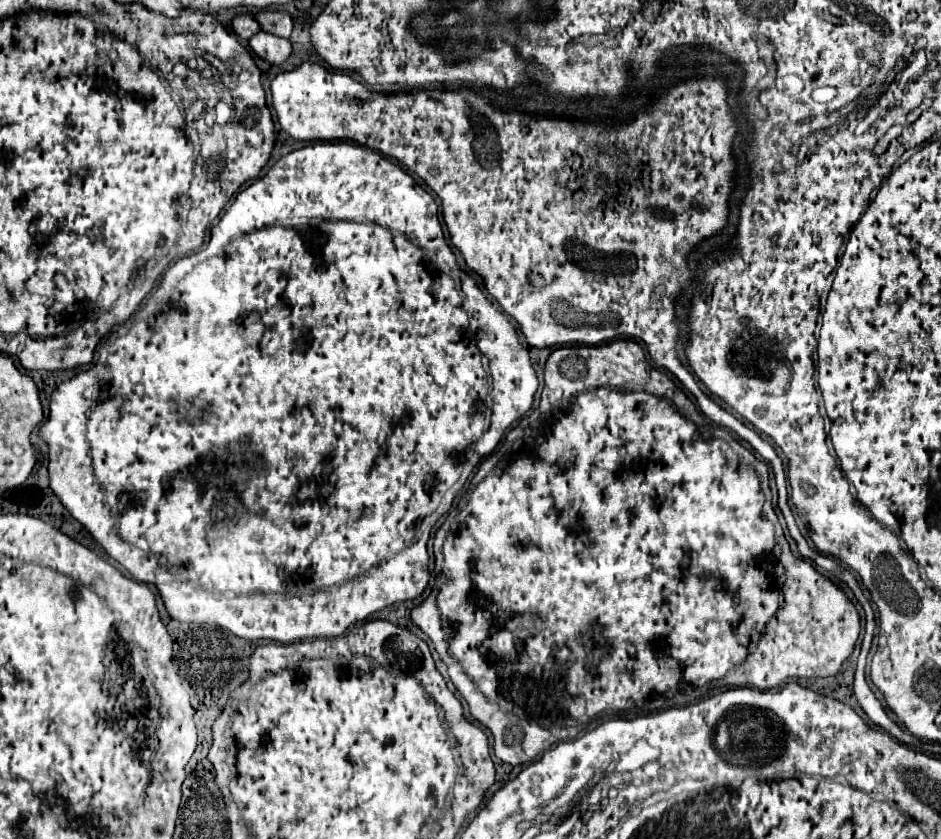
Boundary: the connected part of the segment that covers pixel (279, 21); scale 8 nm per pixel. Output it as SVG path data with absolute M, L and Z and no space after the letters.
M262 10L262 12L254 14L254 18L264 32L274 34L274 36L290 38L292 18L290 18L288 12L284 12L284 10Z

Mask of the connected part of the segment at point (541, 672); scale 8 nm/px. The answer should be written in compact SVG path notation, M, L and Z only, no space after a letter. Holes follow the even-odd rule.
M610 340L610 342L606 342L606 344L600 344L600 346L582 346L582 344L578 344L578 346L566 346L566 348L556 348L556 350L554 350L554 352L552 352L552 354L550 354L550 356L548 356L548 362L546 362L546 368L544 368L544 390L542 390L542 400L544 400L544 402L542 402L542 404L540 404L540 406L538 406L538 410L536 410L536 412L538 412L538 414L546 414L546 412L548 412L548 416L544 416L544 420L536 420L536 422L532 422L532 424L528 424L528 418L522 418L522 420L520 420L520 426L518 426L518 428L516 428L516 430L514 430L514 432L512 432L512 434L510 434L510 436L506 436L506 438L504 438L504 444L502 444L502 446L500 446L500 448L498 448L498 450L496 450L496 452L494 452L494 454L490 454L490 456L488 456L488 458L486 458L486 460L484 460L484 462L482 462L482 466L480 466L480 468L478 468L478 474L476 474L476 480L474 480L474 486L472 486L472 492L470 492L470 500L468 500L468 506L466 506L466 510L464 510L464 512L462 512L462 516L466 516L466 524L456 524L456 526L454 526L454 528L450 528L450 530L448 530L448 528L446 528L446 526L442 526L442 528L440 528L440 534L444 534L444 538L442 538L442 540L444 540L444 542L442 542L442 544L440 544L440 546L444 546L444 548L442 548L442 554L444 554L444 567L443 567L443 580L444 580L444 584L442 584L442 586L440 586L440 594L438 594L438 591L439 591L439 589L438 589L438 588L436 588L436 589L435 589L435 588L434 588L434 590L432 590L432 592L430 592L430 594L428 594L428 598L426 598L426 600L424 600L424 602L422 602L422 604L418 604L418 606L416 606L416 608L412 608L412 614L410 614L410 618L412 618L412 622L414 622L414 624L416 624L416 626L418 626L418 628L420 628L420 630L422 630L422 632L424 632L424 634L428 634L428 638L430 638L430 640L432 640L432 644L434 644L434 648L436 648L436 652L438 652L438 654L440 654L440 658L442 658L442 660L444 660L444 664L446 664L446 666L448 666L448 674L450 674L450 680L452 680L452 684L454 684L454 686L456 686L456 690L458 690L458 692L460 692L460 694L462 694L462 698L464 698L464 700L466 700L466 702L468 702L468 706L470 706L470 714L472 714L472 718L476 718L476 720L478 720L478 722L480 722L480 724L482 724L482 726L486 726L486 728L490 728L490 732L492 732L492 734L494 734L494 754L496 754L496 756L498 756L498 758L500 758L500 760L502 760L502 762L506 762L506 764L512 764L512 766L520 766L520 764L530 764L530 762L534 762L534 760L538 760L538 758L540 758L540 754L542 754L542 752L544 752L544 750L548 750L548 748L550 748L550 746L552 746L552 744L556 744L556 742L560 742L560 740L562 740L562 736L560 736L560 734L558 734L558 732L554 732L554 730L546 730L546 728L568 728L568 726L584 726L584 724L588 724L588 723L589 723L589 722L590 722L590 721L591 721L591 720L592 720L592 719L593 719L593 718L594 718L594 717L595 717L595 716L597 716L597 715L599 715L599 714L601 714L601 713L603 713L603 712L605 712L605 711L609 711L609 710L613 710L613 711L621 711L621 710L628 710L628 708L632 708L632 706L636 706L636 704L640 704L640 702L644 702L644 700L650 700L650 698L656 698L656 696L662 696L662 694L666 694L666 692L670 692L670 690L672 690L672 706L684 706L684 704L692 704L692 702L694 702L694 700L700 700L700 698L706 698L706 696L708 696L708 692L710 692L710 690L712 690L712 688L722 688L722 686L732 686L732 684L736 684L736 686L748 686L748 684L750 684L750 686L754 686L754 688L760 688L760 690L768 690L768 688L776 688L776 686L780 686L780 684L782 684L782 682L786 682L786 680L788 680L788 678L812 678L812 676L834 676L834 674L836 674L836 672L838 672L838 670L840 670L840 666L842 666L842 662L844 662L844 660L846 660L846 658L848 658L848 656L850 656L850 654L852 654L852 650L854 650L854 644L856 644L856 640L858 640L858 632L860 632L860 614L858 614L858 610L856 610L856 606L854 606L854 604L852 604L852 602L850 602L850 600L848 600L848 596L846 596L846 594L844 594L844 592L842 592L842 590L840 590L840 588L838 588L838 586L836 586L836 584L834 584L834 582L832 582L832 580L828 580L828 578L826 578L826 576L822 576L822 574L820 574L820 572L816 572L816 570L814 570L814 568L812 568L812 564L810 564L810 562L806 562L806 560L802 560L802 558L796 558L796 556L794 556L794 554L792 554L792 550L790 550L790 546L782 546L782 548L780 548L780 544L778 544L778 540L776 540L776 534L774 534L774 524L772 524L772 522L770 522L770 520L768 520L768 516L772 516L772 514L776 514L776 512L775 512L775 510L774 510L774 507L773 507L773 504L772 504L772 494L771 494L771 491L770 491L770 488L768 488L768 466L766 466L766 464L764 464L764 462L762 462L762 464L760 464L760 468L756 468L756 472L758 472L758 476L756 476L756 472L752 472L752 468L753 468L753 466L752 466L752 465L751 465L751 463L755 463L755 461L756 461L756 459L755 459L755 457L754 457L754 456L753 456L753 455L752 455L752 453L751 453L751 452L750 452L750 451L748 451L748 450L747 450L747 449L746 449L746 448L745 448L745 447L744 447L744 446L743 446L743 445L742 445L742 444L740 444L740 443L739 443L739 441L738 441L738 440L736 440L736 439L734 439L734 438L732 438L732 436L730 436L730 434L728 434L728 432L726 432L726 430L722 430L722 428L718 428L718 426L714 426L714 424L712 424L712 422L708 422L708 420L706 420L706 418L704 418L704 416L702 416L702 414L700 414L700 412L698 412L698 410L696 410L696 406L694 406L694 404L692 404L692 402L690 402L690 400L688 400L688 398L686 398L686 396L684 396L684 394L682 394L682 390L678 390L678 388L676 388L676 386L674 386L674 382L672 382L672 380L670 380L670 378L668 378L668 376L666 376L666 374L664 374L664 372L660 372L660 370L658 370L658 368L654 368L654 366L652 366L652 364L650 364L650 362L648 362L648 360L646 360L646 356L644 356L644 352L642 352L642 348L640 348L640 346L638 346L638 344L636 344L636 342L634 342L634 340ZM562 396L566 396L566 398L570 398L570 396L574 396L574 398L572 398L572 400L570 400L570 404L568 404L568 406L564 406L564 408L560 408L560 398L562 398ZM440 613L441 613L441 618L442 618L442 620L443 620L443 621L444 621L444 620L446 620L446 622L448 622L448 624L450 624L450 626L452 626L452 630L454 630L454 635L453 635L453 637L452 637L452 639L451 639L451 640L450 640L450 642L449 642L449 651L450 651L450 653L451 653L451 655L452 655L452 656L450 656L450 654L448 654L448 636L446 636L446 632L444 632L444 630L442 630L442 620L440 620ZM732 618L734 618L734 624L736 624L736 618L740 618L740 620L738 620L738 626L736 626L736 628L734 628L734 630L728 630L728 628L732 628L732 626L728 626L728 622L726 622L726 620L732 620Z

